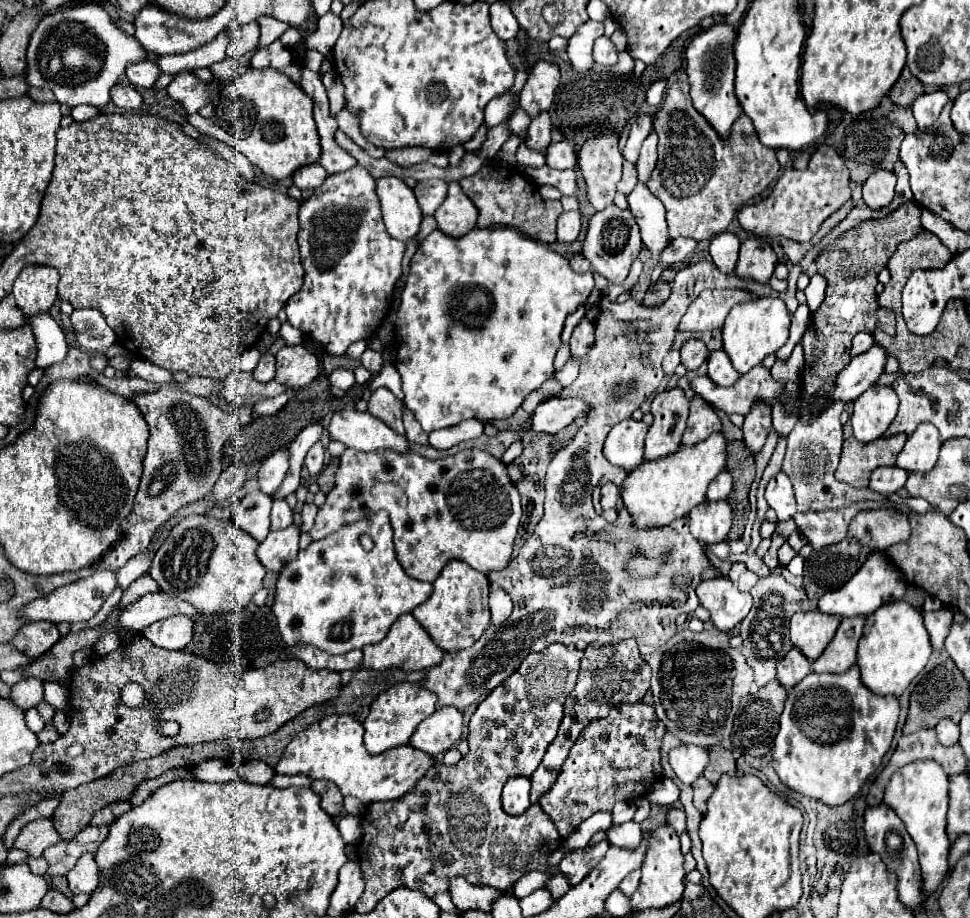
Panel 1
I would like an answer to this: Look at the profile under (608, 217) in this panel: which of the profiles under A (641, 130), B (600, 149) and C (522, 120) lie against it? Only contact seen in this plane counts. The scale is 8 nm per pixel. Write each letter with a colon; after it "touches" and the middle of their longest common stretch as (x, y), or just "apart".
A: apart
B: touches (605, 207)
C: apart

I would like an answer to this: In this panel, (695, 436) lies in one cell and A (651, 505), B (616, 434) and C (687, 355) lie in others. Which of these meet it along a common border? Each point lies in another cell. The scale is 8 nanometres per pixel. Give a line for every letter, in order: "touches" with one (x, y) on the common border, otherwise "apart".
A: touches (701, 441)
B: apart
C: apart

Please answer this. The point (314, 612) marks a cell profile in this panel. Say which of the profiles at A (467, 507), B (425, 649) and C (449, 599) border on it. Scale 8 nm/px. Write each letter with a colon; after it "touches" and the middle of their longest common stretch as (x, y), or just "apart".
A: touches (392, 541)
B: touches (387, 633)
C: touches (426, 600)

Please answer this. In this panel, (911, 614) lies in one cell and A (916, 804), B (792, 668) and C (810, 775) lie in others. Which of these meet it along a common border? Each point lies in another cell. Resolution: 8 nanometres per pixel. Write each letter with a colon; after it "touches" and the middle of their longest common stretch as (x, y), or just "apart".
A: apart
B: apart
C: touches (868, 687)

